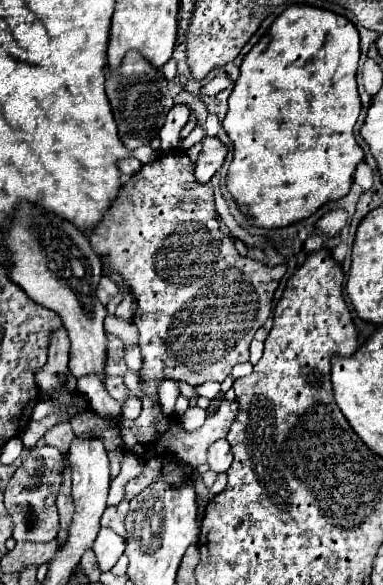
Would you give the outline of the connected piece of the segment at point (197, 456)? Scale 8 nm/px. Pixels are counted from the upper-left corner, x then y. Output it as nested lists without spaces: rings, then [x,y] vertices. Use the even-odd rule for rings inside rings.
[[[179,149],[167,151],[165,155],[161,153],[161,157],[143,165],[141,171],[135,173],[129,183],[121,187],[115,205],[109,209],[107,217],[103,219],[103,225],[99,225],[95,233],[91,233],[89,243],[97,255],[99,251],[107,251],[109,267],[125,277],[137,301],[133,323],[137,325],[141,335],[141,383],[145,385],[145,397],[143,411],[137,421],[125,421],[123,417],[115,419],[123,433],[125,449],[133,451],[139,457],[145,457],[147,453],[147,461],[167,449],[171,453],[177,453],[191,467],[203,465],[207,461],[209,445],[225,437],[235,419],[207,419],[203,429],[189,433],[181,429],[174,415],[165,415],[157,407],[157,383],[161,379],[185,381],[189,385],[201,385],[205,381],[221,383],[231,373],[233,365],[249,361],[249,343],[255,331],[265,325],[271,313],[273,293],[281,277],[285,275],[285,265],[267,267],[239,255],[233,245],[233,239],[219,225],[213,185],[199,183],[195,179],[191,159]]]

